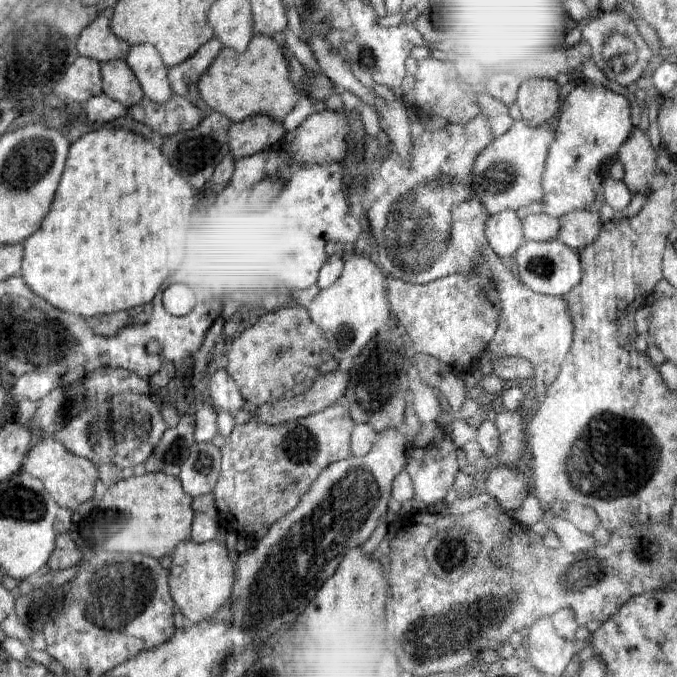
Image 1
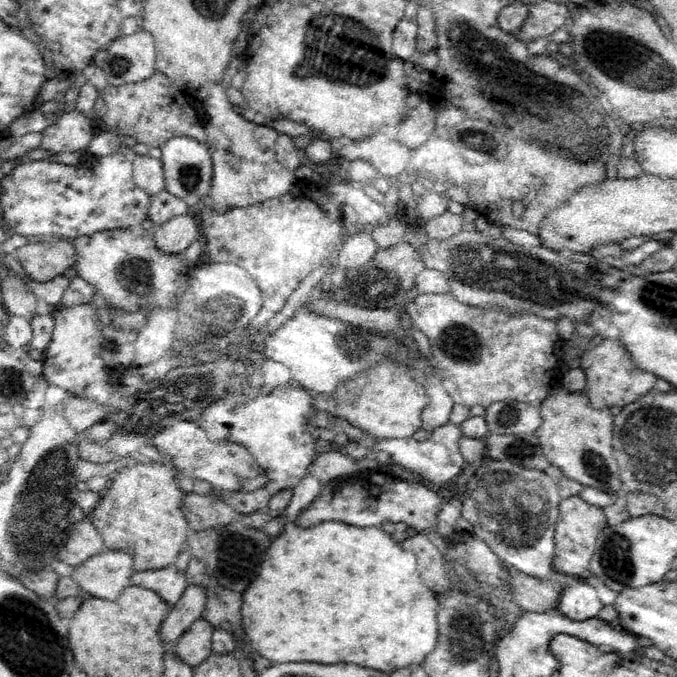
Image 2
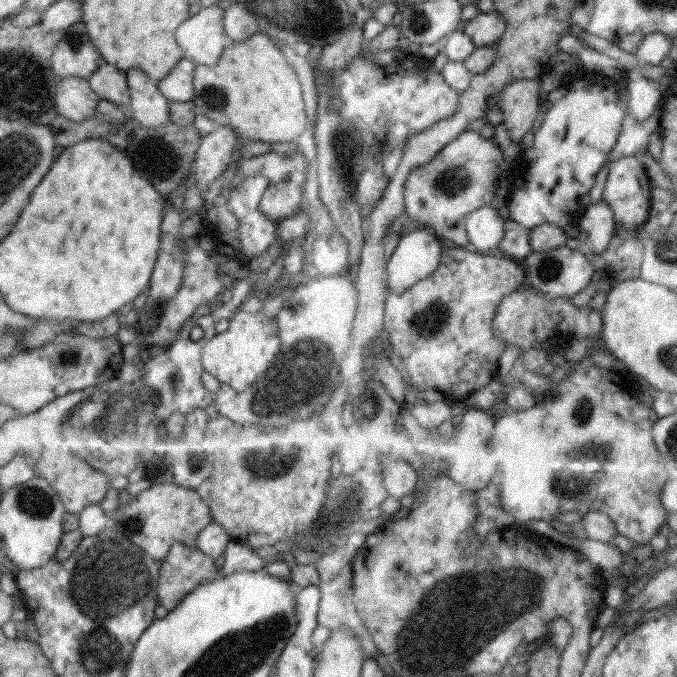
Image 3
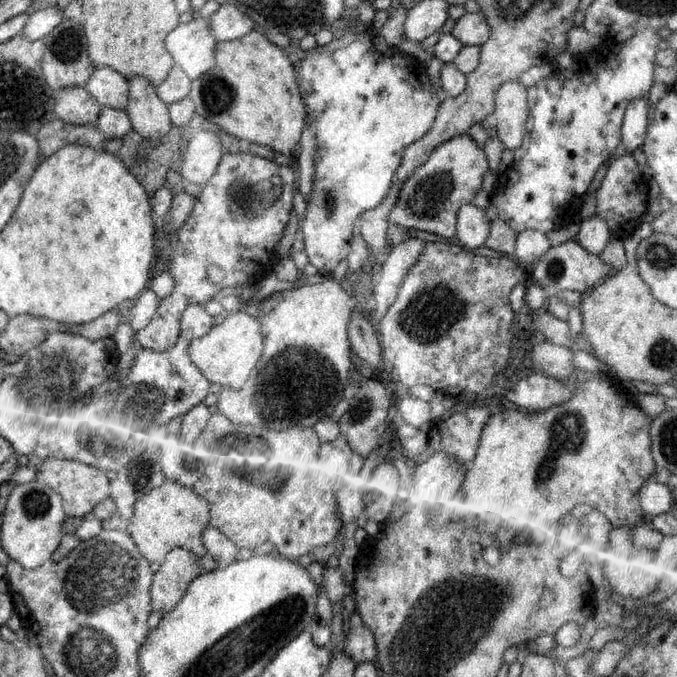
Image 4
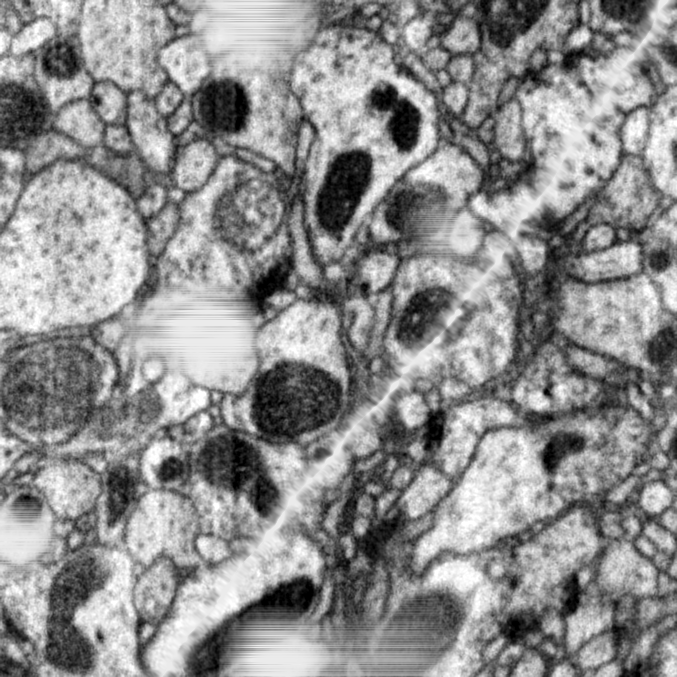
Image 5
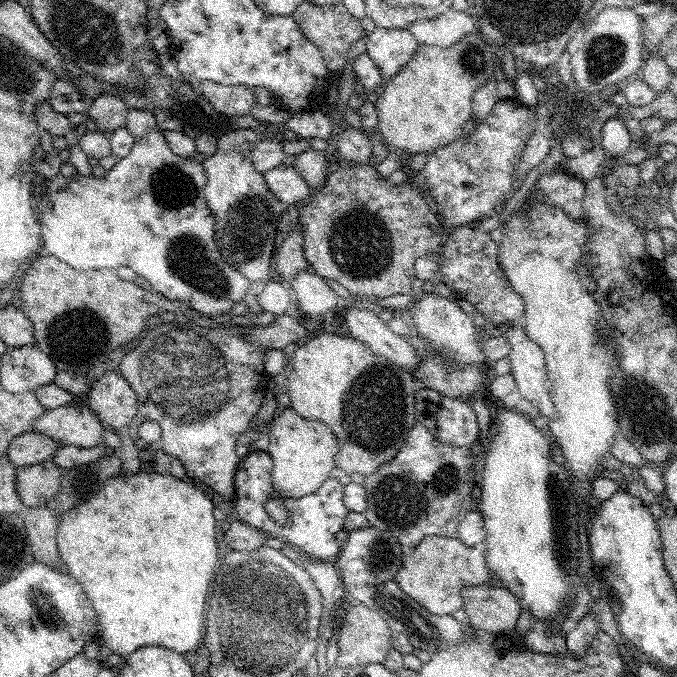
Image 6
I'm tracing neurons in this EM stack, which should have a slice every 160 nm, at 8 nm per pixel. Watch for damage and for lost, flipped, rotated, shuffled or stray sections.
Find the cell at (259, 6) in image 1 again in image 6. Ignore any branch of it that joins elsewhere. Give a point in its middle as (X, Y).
(13, 325)

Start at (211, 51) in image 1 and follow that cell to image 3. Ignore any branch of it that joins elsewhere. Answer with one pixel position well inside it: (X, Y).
(179, 87)

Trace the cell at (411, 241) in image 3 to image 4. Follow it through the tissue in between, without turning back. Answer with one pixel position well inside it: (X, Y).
(400, 259)

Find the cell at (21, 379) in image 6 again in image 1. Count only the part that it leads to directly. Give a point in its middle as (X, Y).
(231, 18)

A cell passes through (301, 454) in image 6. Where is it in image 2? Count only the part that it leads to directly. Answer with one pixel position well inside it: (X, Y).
(386, 401)

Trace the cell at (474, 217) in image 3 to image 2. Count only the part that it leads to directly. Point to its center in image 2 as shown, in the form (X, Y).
(177, 233)

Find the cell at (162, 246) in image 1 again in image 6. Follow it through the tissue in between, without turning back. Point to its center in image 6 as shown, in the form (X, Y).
(145, 545)

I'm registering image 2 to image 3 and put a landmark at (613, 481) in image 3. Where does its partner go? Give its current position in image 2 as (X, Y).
(361, 34)

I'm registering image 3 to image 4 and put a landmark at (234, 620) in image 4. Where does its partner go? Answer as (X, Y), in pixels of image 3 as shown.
(234, 618)

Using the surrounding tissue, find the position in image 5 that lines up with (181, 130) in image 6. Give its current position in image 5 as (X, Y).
(458, 113)

